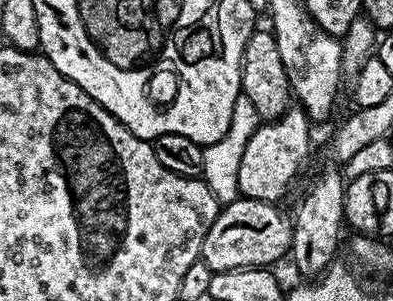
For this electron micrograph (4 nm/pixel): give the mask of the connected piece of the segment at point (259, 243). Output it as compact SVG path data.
M239 196L237 201L223 204L218 211L218 218L212 223L208 235L204 235L200 260L215 273L227 273L233 269L260 269L274 267L281 257L285 258L292 243L292 221L278 210L277 204L269 201L257 201Z

